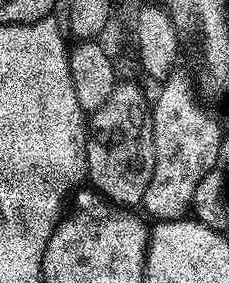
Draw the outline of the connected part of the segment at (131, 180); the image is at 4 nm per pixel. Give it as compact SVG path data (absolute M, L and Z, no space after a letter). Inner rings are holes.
M120 81L113 96L89 114L87 176L90 185L108 202L120 208L142 207L145 188L149 188L149 180L153 180L154 163L149 98L133 83Z

